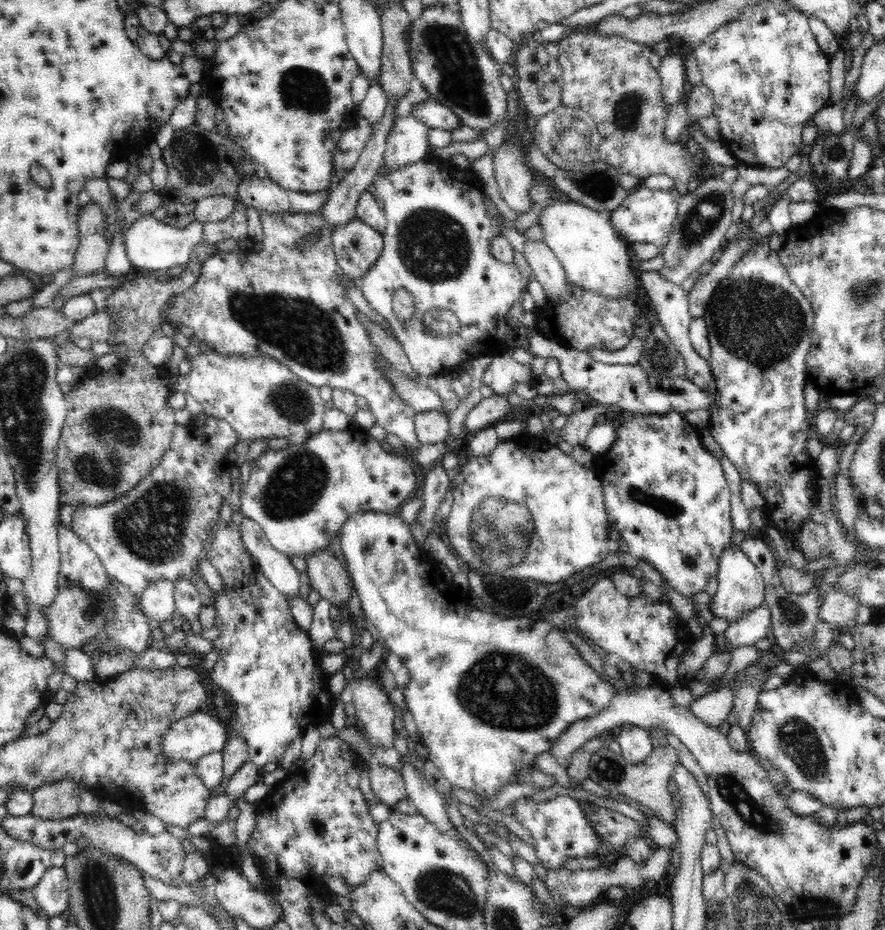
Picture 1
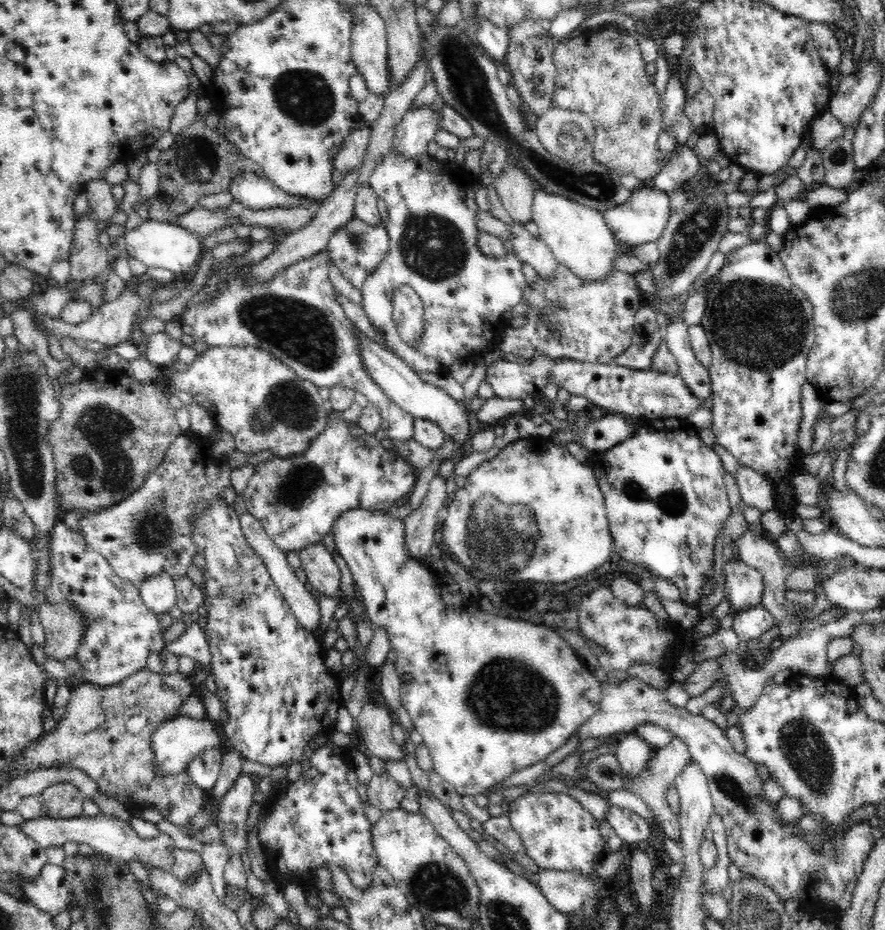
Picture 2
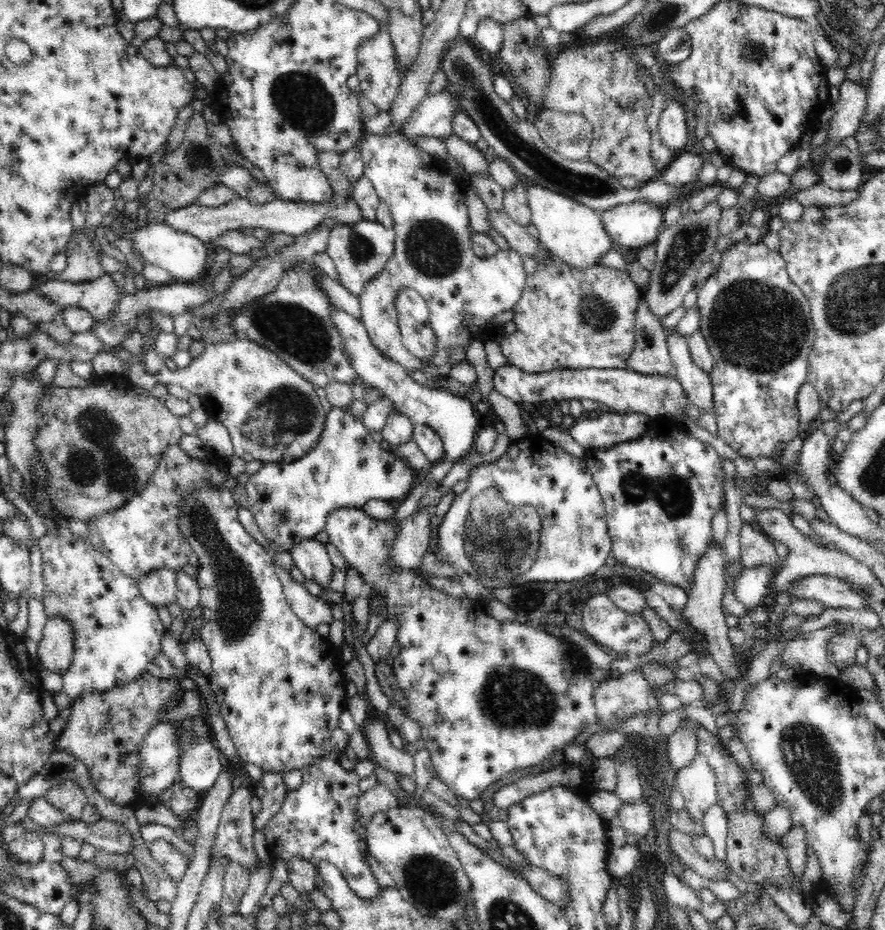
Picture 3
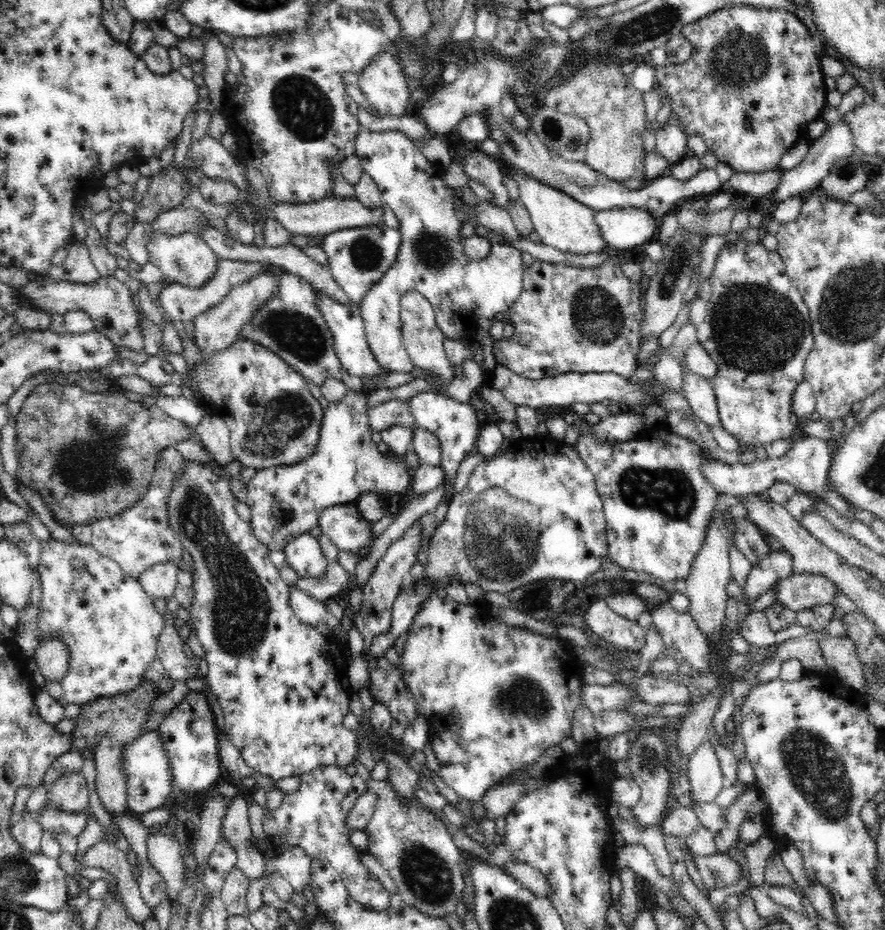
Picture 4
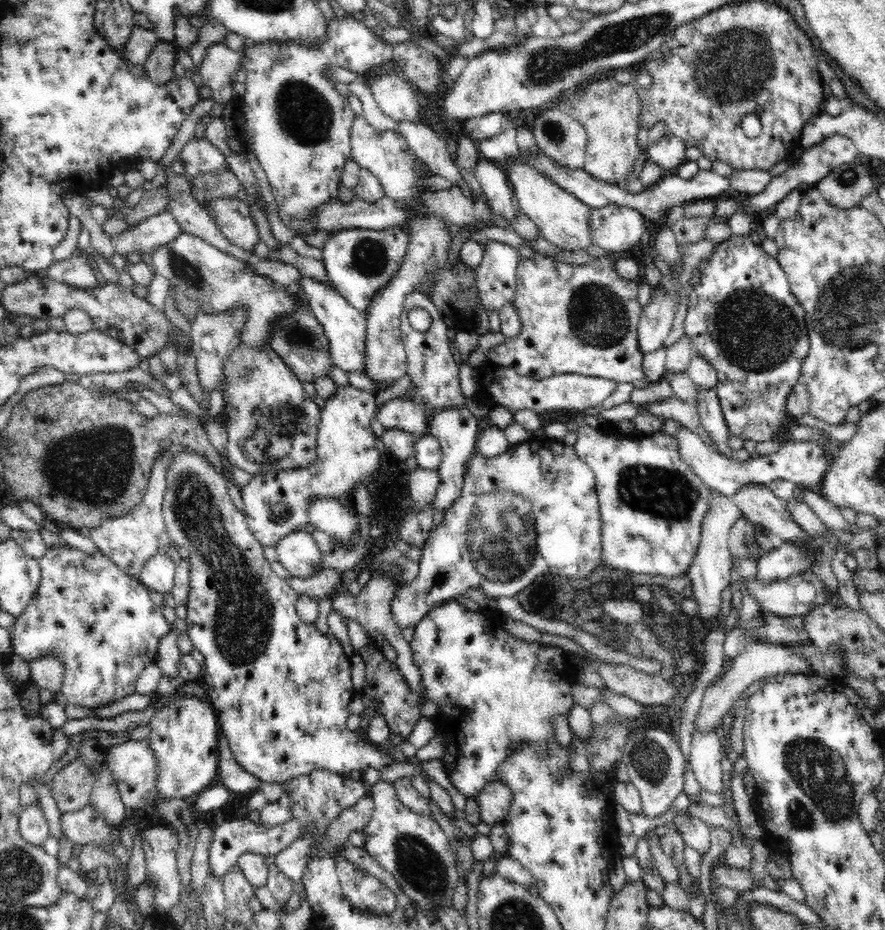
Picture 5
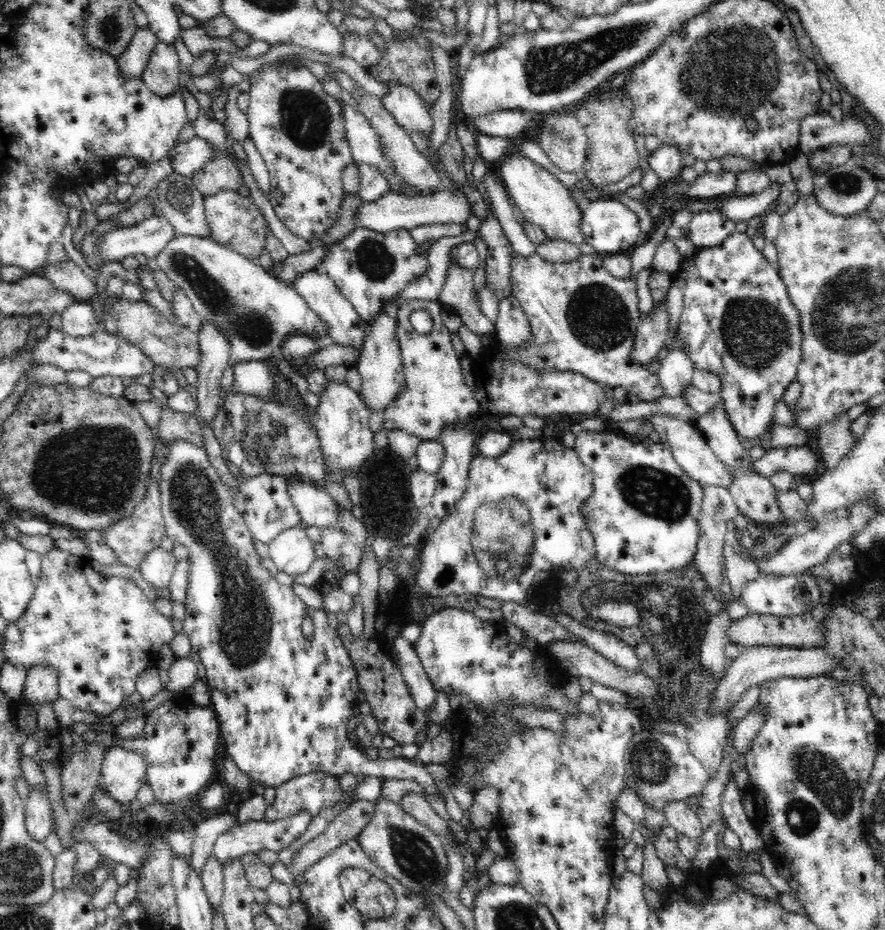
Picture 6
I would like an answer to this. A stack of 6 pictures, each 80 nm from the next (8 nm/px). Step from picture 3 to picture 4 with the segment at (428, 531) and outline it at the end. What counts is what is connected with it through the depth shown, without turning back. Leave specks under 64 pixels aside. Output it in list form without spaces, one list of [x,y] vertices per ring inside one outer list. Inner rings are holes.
[[[416,521],[404,532],[402,537],[389,545],[386,553],[378,561],[373,573],[362,587],[363,605],[359,613],[354,613],[353,624],[363,636],[363,648],[366,652],[368,652],[374,636],[389,631],[393,603],[403,590],[402,586],[405,585],[409,577],[410,568],[419,560],[418,552],[421,551],[420,548],[422,548],[422,527]]]

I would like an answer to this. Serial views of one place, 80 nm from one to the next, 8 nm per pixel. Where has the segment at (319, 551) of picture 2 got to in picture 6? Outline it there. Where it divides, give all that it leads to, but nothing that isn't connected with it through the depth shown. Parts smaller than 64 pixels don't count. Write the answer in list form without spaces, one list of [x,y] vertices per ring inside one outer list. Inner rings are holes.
[[[304,527],[286,528],[269,544],[269,556],[278,570],[296,576],[310,570],[316,560],[314,543]]]

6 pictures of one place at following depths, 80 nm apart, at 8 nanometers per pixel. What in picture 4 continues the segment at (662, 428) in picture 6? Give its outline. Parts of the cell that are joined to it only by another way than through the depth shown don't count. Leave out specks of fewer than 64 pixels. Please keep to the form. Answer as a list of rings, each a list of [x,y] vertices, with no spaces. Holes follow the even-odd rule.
[[[796,436],[796,442],[781,458],[769,458],[766,461],[756,460],[753,464],[728,465],[720,460],[703,457],[702,471],[706,479],[714,485],[719,494],[730,494],[730,496],[741,497],[743,494],[765,493],[776,481],[786,482],[794,485],[798,491],[810,495],[812,498],[823,500],[828,506],[835,508],[837,513],[848,520],[855,520],[852,513],[852,505],[830,487],[830,481],[827,478],[833,456],[830,455],[828,442],[823,437],[820,438],[802,438]]]

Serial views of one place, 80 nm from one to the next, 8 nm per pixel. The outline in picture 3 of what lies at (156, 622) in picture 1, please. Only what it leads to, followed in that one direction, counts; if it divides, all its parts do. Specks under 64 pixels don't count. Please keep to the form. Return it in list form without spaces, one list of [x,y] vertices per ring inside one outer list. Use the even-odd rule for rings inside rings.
[[[156,568],[141,576],[138,586],[146,603],[155,606],[170,606],[177,600],[177,573],[169,568]]]

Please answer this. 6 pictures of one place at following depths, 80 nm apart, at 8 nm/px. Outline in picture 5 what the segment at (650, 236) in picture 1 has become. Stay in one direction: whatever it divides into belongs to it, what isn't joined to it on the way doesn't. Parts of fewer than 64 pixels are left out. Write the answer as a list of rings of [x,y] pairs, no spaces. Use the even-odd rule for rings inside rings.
[[[602,206],[590,210],[590,227],[594,245],[608,252],[622,252],[637,246],[642,240],[648,220],[624,206]]]

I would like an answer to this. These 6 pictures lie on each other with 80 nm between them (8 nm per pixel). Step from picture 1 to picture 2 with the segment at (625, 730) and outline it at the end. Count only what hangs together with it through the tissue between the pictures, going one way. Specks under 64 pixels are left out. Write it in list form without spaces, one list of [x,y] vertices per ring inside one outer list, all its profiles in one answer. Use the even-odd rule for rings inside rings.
[[[635,730],[618,741],[615,755],[628,781],[637,777],[650,760],[650,747]]]

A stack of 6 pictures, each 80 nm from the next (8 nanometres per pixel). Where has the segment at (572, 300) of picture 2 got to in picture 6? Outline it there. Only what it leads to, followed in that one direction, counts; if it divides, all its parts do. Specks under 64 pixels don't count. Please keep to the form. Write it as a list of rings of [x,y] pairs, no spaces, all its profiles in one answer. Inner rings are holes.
[[[512,250],[510,260],[510,281],[512,296],[519,300],[526,319],[532,328],[532,342],[524,348],[512,348],[510,352],[498,352],[496,359],[512,359],[525,364],[536,372],[571,371],[586,376],[589,380],[606,384],[611,389],[623,387],[628,394],[641,398],[644,402],[654,402],[664,397],[658,376],[651,374],[645,366],[631,360],[635,333],[642,318],[636,296],[636,280],[621,279],[606,271],[602,265],[602,255],[580,255],[576,260],[552,263],[540,255],[524,257]]]

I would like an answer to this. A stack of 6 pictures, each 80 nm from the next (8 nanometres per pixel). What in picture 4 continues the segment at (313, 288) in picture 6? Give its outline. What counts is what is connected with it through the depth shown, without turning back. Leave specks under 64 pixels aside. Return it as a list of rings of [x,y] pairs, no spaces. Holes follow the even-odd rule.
[[[315,288],[314,291],[316,291],[316,297],[318,297],[317,306],[320,309],[320,313],[334,336],[334,349],[341,367],[352,376],[367,379],[376,379],[379,376],[388,375],[389,372],[378,363],[378,360],[375,360],[374,354],[371,352],[359,306],[344,307],[344,305],[336,303],[335,300],[323,294],[323,292],[319,292]]]

